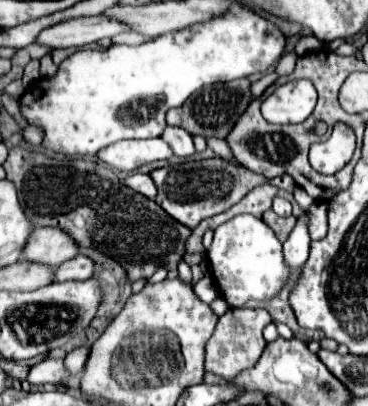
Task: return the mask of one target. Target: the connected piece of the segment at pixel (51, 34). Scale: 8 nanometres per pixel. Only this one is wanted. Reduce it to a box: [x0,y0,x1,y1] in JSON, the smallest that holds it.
[35,16,129,48]

